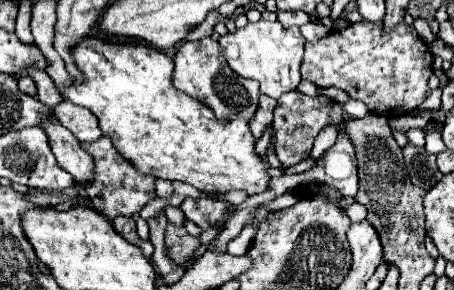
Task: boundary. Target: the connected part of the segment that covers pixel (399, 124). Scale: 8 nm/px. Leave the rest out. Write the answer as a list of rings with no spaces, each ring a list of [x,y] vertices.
[[[404,114],[403,116],[393,117],[389,119],[390,127],[398,132],[406,133],[411,128],[422,127],[429,122],[427,115],[412,116]]]

